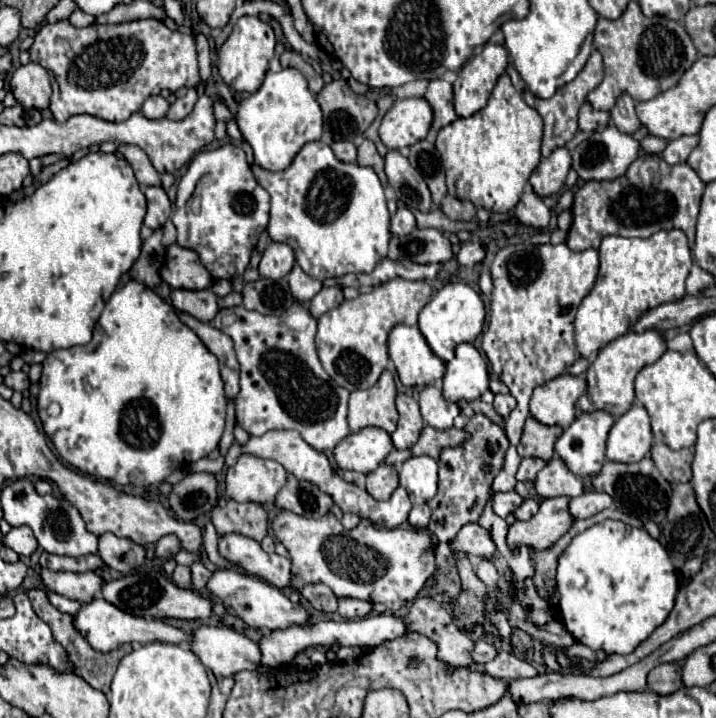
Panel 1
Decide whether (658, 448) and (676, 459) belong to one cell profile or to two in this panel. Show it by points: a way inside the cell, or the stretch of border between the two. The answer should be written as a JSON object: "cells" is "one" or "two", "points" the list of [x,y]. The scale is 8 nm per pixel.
{"cells":"one","points":[[667,454]]}

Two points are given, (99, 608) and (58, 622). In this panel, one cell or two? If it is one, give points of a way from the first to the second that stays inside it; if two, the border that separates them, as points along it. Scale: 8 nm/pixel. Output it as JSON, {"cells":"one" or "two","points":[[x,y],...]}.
{"cells":"two","points":[[74,615],[74,623],[77,630],[97,652],[112,652],[117,648],[125,646]]}

